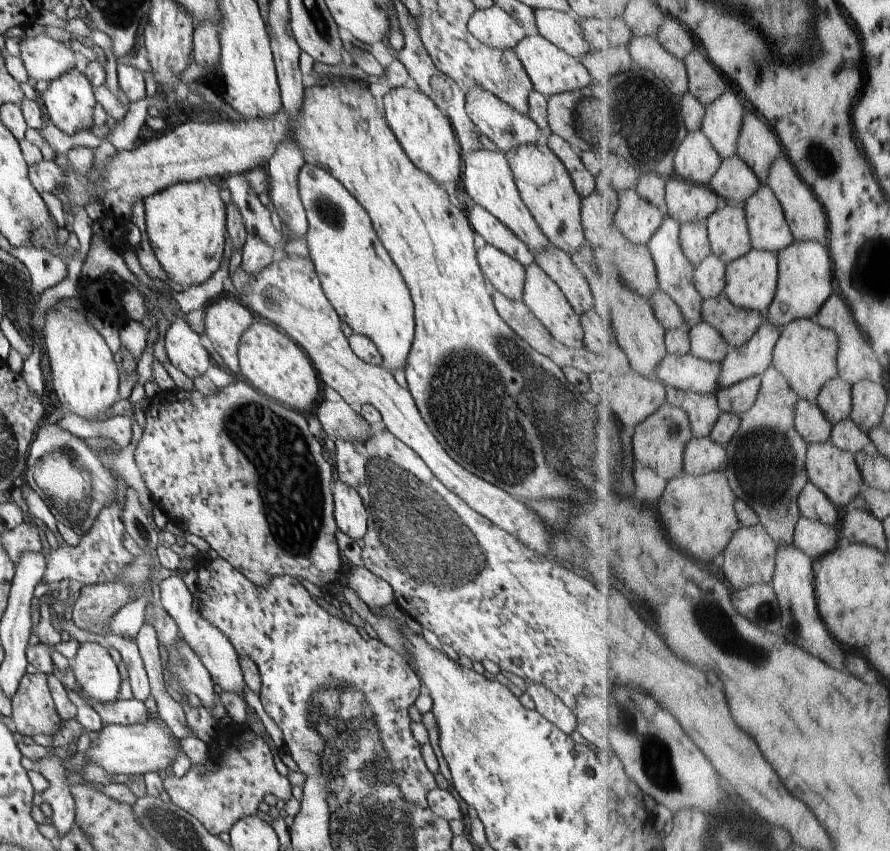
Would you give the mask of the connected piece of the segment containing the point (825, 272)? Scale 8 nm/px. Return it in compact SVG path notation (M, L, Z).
M796 241L791 247L781 253L781 283L777 290L777 298L769 308L767 314L768 322L779 327L801 318L814 318L829 302L832 295L839 291L838 276L835 270L835 258L830 249L830 245L825 245L820 241Z

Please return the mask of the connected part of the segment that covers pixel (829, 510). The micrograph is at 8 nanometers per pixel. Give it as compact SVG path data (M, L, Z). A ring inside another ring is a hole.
M810 481L799 499L807 517L829 525L838 524L839 506L814 481Z

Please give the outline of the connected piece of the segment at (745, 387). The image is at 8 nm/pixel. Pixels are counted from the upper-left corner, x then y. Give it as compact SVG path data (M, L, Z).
M756 375L722 389L718 391L721 407L724 411L743 416L757 403L762 387L763 375Z

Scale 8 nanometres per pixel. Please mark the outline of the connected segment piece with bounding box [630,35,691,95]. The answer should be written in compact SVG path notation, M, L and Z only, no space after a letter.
M658 36L637 37L630 48L638 65L653 70L660 78L666 79L674 92L685 95L691 91L687 60L670 53Z

